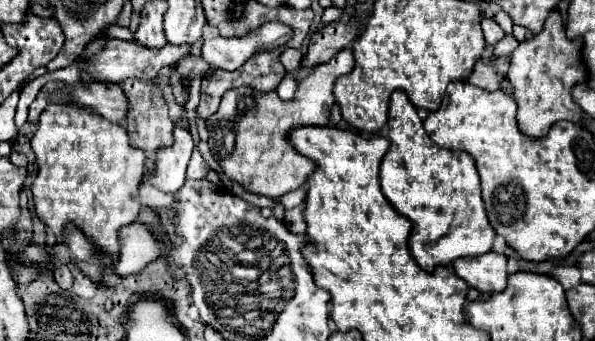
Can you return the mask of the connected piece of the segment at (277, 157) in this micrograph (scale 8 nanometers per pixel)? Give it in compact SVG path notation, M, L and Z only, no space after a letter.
M344 48L332 60L318 64L310 76L306 76L292 100L280 100L276 92L260 92L250 86L240 86L222 96L222 104L206 128L210 132L210 150L224 168L224 174L242 184L246 190L264 194L268 198L280 198L282 194L300 188L308 176L316 170L316 162L298 154L290 144L290 132L300 126L328 126L330 110L336 102L332 84L338 76L350 74L354 68L352 48Z

